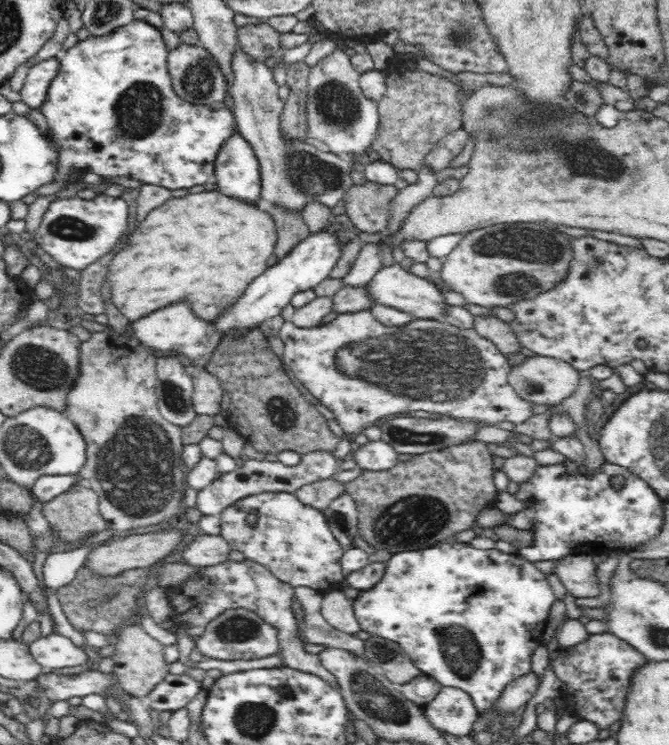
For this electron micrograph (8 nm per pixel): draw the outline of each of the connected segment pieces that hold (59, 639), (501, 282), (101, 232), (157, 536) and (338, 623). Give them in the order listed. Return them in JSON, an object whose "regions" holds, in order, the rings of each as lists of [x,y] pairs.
{"regions":[[[[54,632],[31,642],[29,650],[35,661],[39,662],[46,671],[54,670],[54,668],[80,666],[89,660],[86,653],[76,647],[68,637]]],[[[549,221],[495,224],[462,236],[458,246],[448,256],[442,258],[438,280],[444,283],[446,288],[462,295],[467,303],[489,309],[494,306],[508,308],[515,302],[528,300],[538,293],[554,289],[567,276],[572,259],[571,237],[558,231]]],[[[98,195],[93,200],[76,197],[56,199],[41,219],[35,242],[41,252],[47,252],[58,263],[82,271],[114,248],[130,222],[128,209],[128,204],[121,197]]],[[[179,529],[168,530],[168,532],[134,534],[133,536],[119,537],[108,544],[100,544],[90,549],[90,554],[86,558],[86,569],[90,569],[94,575],[102,577],[116,577],[126,570],[136,568],[149,569],[152,564],[168,556],[182,540],[182,532]]],[[[342,590],[323,592],[321,614],[326,623],[349,635],[355,635],[361,628],[353,612],[352,600]]]]}

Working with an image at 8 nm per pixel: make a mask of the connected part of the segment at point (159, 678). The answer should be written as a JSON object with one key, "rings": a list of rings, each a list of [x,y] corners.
{"rings":[[[141,624],[122,626],[112,636],[112,641],[115,643],[113,674],[117,678],[117,684],[126,693],[145,699],[169,674],[164,645],[148,635]]]}

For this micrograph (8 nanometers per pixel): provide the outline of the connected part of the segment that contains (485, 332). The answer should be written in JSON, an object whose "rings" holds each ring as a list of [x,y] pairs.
{"rings":[[[494,315],[475,316],[473,319],[473,327],[478,331],[478,334],[496,344],[502,354],[508,355],[519,352],[521,346],[509,323],[498,319]]]}

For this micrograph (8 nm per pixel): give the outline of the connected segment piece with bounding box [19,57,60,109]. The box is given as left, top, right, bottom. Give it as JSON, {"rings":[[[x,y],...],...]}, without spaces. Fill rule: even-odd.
{"rings":[[[60,57],[43,60],[32,66],[27,73],[26,81],[20,90],[22,102],[31,109],[38,109],[47,101],[48,90],[52,80],[60,70]]]}

